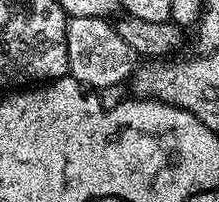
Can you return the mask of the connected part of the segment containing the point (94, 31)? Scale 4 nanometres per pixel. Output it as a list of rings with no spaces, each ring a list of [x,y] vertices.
[[[72,16],[66,26],[68,42],[69,75],[79,80],[91,90],[114,88],[117,84],[125,85],[134,75],[140,57],[134,53],[132,46],[120,38],[109,19],[100,16]]]

